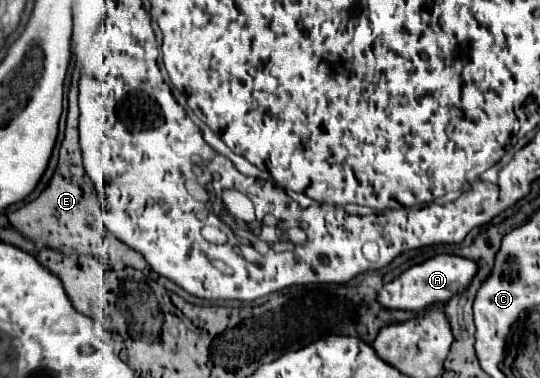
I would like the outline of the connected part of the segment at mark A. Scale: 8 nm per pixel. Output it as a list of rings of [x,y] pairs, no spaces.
[[[438,254],[422,264],[408,268],[406,272],[396,276],[390,284],[382,286],[376,294],[376,300],[380,300],[380,304],[384,304],[386,308],[418,312],[432,302],[448,302],[452,296],[460,294],[470,284],[476,270],[478,270],[476,262],[472,262],[468,258],[460,258],[460,256],[452,256],[452,254]]]

